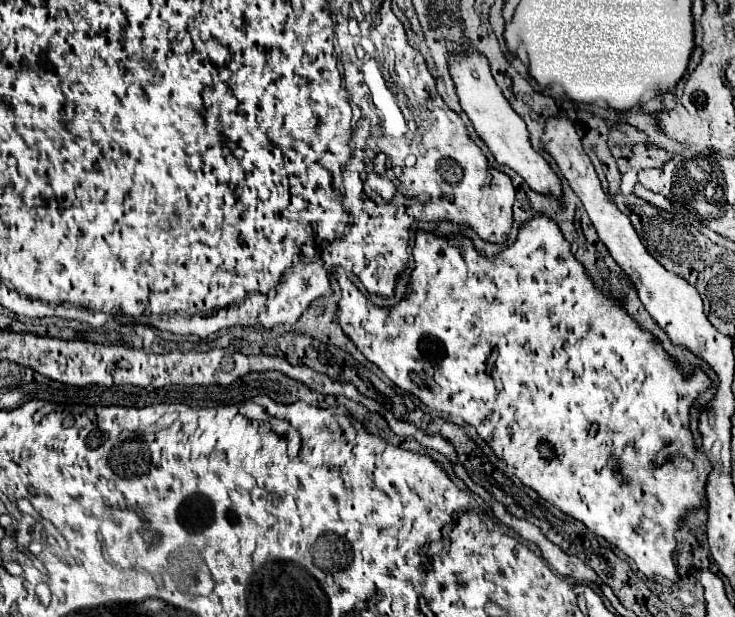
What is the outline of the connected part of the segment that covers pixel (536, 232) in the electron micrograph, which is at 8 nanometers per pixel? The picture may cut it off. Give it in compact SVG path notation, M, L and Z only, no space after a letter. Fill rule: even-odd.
M538 217L538 219L524 223L520 227L518 239L492 261L486 259L484 255L476 253L474 247L472 247L472 251L462 251L460 247L450 247L448 241L442 241L440 237L436 237L432 233L418 231L416 245L414 245L414 261L416 261L416 267L412 271L412 285L410 285L412 293L408 293L390 311L384 311L384 309L372 305L360 293L360 289L346 277L345 273L335 274L342 287L338 323L344 329L344 333L354 341L354 345L362 351L362 355L368 361L372 361L374 365L378 365L384 371L384 375L390 381L394 381L400 389L410 391L410 389L414 389L414 385L418 385L418 393L412 393L412 395L416 395L428 409L438 411L442 415L456 415L460 419L464 419L468 425L472 425L478 431L478 435L492 447L496 457L500 457L526 487L534 489L542 499L552 501L558 509L562 509L570 517L582 521L598 537L604 537L612 545L622 549L630 559L634 559L640 573L644 573L646 577L660 575L664 579L678 581L678 573L672 563L672 551L676 547L674 531L678 529L680 517L686 509L694 509L694 507L700 507L706 503L704 501L704 483L706 483L706 475L712 469L712 465L706 463L706 457L694 449L694 439L692 439L692 433L688 427L688 407L692 405L692 401L696 401L698 393L702 393L710 385L710 379L706 377L706 373L696 369L692 379L684 379L684 375L678 369L678 365L674 363L674 359L670 359L666 355L666 351L662 349L660 343L652 343L652 335L648 331L642 331L636 325L636 321L632 317L628 317L628 313L620 307L620 301L612 301L590 281L584 267L572 255L570 243L564 239L558 225L548 217ZM494 349L498 349L498 363L492 373L486 373L486 361ZM652 391L654 391L654 409L652 409L652 401L650 401ZM592 425L598 425L596 437L590 435ZM544 439L550 441L552 447L544 447L542 445ZM670 441L682 441L682 449L684 449L682 453L686 459L686 467L668 467L668 465L656 467L654 465L654 457L656 457L658 449L668 445Z

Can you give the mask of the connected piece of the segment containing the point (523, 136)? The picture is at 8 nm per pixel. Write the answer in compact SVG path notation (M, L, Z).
M466 53L460 57L452 55L448 59L448 67L450 67L452 79L456 83L456 93L460 97L460 105L462 105L464 113L468 115L468 119L472 121L480 139L486 143L486 147L494 155L494 159L500 165L514 169L528 183L528 187L532 191L542 193L542 195L552 195L562 203L562 183L560 183L558 175L552 171L548 161L532 149L532 145L528 141L526 123L502 95L500 87L496 85L494 77L490 73L490 65L488 65L486 57L480 53Z

